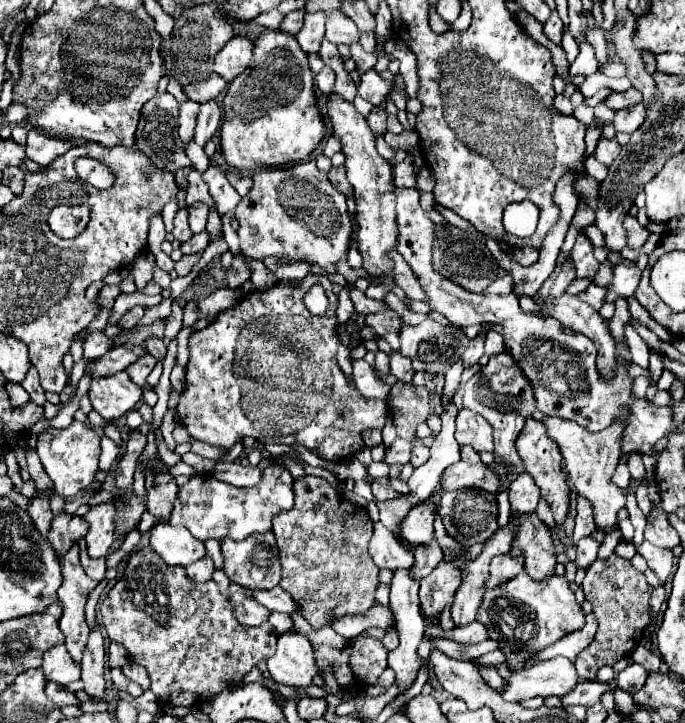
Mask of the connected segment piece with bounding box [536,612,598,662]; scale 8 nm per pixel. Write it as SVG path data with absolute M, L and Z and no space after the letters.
M592 612L585 615L586 619L586 628L582 628L582 630L578 630L578 632L574 632L574 634L568 634L568 636L564 636L564 638L560 638L556 644L552 644L548 650L544 650L544 652L540 652L540 658L536 660L536 662L540 662L540 660L546 660L546 658L554 658L554 656L566 656L568 660L576 660L576 656L592 642L592 636L596 634L596 630L598 630L598 626L596 626L596 616L592 614Z

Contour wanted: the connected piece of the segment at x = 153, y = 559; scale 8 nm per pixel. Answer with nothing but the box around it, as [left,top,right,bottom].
[100,552,276,706]

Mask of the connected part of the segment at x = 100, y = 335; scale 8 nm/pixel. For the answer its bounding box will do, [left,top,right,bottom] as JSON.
[84,332,112,358]

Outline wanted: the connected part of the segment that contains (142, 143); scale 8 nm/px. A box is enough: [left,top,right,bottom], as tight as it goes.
[136,94,190,170]

